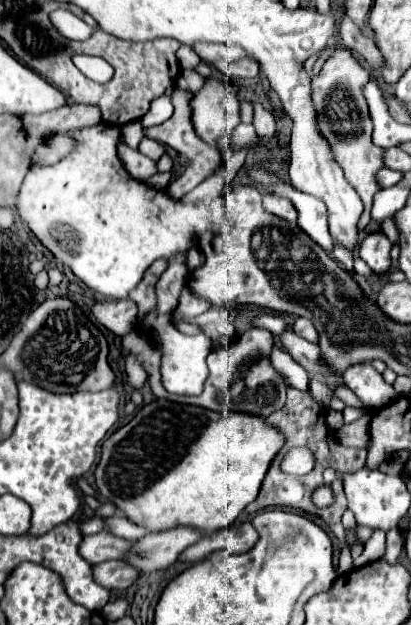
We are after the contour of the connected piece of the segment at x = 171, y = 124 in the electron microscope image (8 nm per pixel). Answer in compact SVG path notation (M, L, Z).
M175 89L175 91L173 91L173 105L175 105L173 117L167 119L167 121L161 123L161 125L155 125L155 127L145 129L145 135L147 135L147 137L153 137L155 141L161 141L161 143L173 147L177 153L181 153L181 155L187 157L187 161L189 161L185 173L181 175L181 189L167 189L167 187L165 187L165 191L167 191L173 199L181 199L183 195L187 195L191 189L195 189L199 183L203 183L203 181L221 165L221 151L219 151L219 149L213 149L211 145L205 145L205 143L193 133L189 101L191 101L191 95Z

